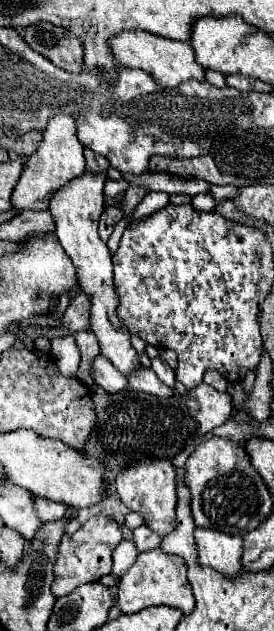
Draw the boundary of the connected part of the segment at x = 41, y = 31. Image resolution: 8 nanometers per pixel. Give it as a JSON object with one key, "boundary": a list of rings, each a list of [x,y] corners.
{"boundary":[[[52,23],[30,25],[22,31],[22,37],[34,51],[50,59],[56,67],[62,67],[72,73],[82,71],[82,45],[78,37],[74,37],[72,33],[68,35],[66,31],[62,31],[62,27],[56,27]]]}

